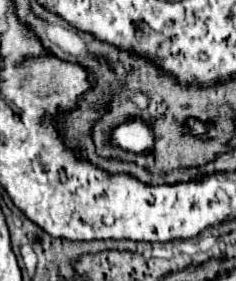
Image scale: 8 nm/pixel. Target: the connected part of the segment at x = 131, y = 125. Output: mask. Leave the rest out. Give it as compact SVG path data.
M128 117L124 123L116 125L108 133L108 143L132 153L150 153L154 147L152 125L140 117Z

